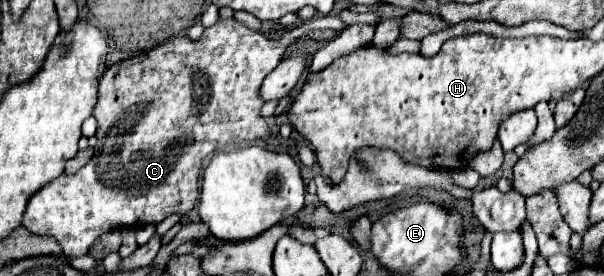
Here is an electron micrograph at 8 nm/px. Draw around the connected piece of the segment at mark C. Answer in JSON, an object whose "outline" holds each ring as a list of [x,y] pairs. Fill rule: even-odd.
{"outline":[[[228,18],[228,20],[220,20],[216,22],[214,26],[206,28],[204,34],[200,36],[200,40],[190,40],[186,36],[180,36],[180,38],[172,38],[156,48],[152,48],[150,52],[146,52],[144,60],[142,62],[124,62],[124,64],[116,64],[112,68],[108,68],[104,72],[104,76],[100,78],[100,86],[98,86],[98,102],[94,106],[94,118],[98,120],[98,132],[96,132],[96,138],[98,138],[98,144],[94,148],[94,156],[92,160],[80,168],[76,174],[62,174],[58,180],[50,182],[48,186],[44,186],[40,192],[36,192],[30,202],[28,202],[28,208],[26,208],[26,214],[24,214],[24,222],[22,226],[28,228],[32,234],[38,234],[38,236],[52,236],[58,240],[60,248],[62,248],[62,254],[66,256],[86,256],[90,252],[90,248],[94,246],[96,238],[100,238],[104,232],[110,232],[110,230],[116,230],[116,228],[126,228],[126,226],[144,226],[144,224],[158,224],[162,222],[166,216],[174,214],[174,212],[182,212],[182,214],[188,214],[196,202],[198,202],[198,196],[200,196],[200,170],[202,170],[202,164],[204,160],[214,152],[214,150],[220,150],[220,148],[228,148],[228,146],[238,146],[242,142],[250,142],[250,140],[256,140],[256,138],[264,138],[266,142],[272,140],[270,132],[268,132],[268,124],[266,124],[266,118],[260,116],[260,108],[262,108],[262,100],[258,96],[258,90],[260,90],[260,84],[262,80],[278,66],[278,62],[282,60],[282,54],[286,50],[286,46],[296,40],[298,36],[302,36],[304,26],[300,28],[294,28],[290,32],[286,32],[280,40],[268,40],[262,32],[256,32],[256,30],[250,30],[246,28],[244,24],[236,22],[234,18]]]}

